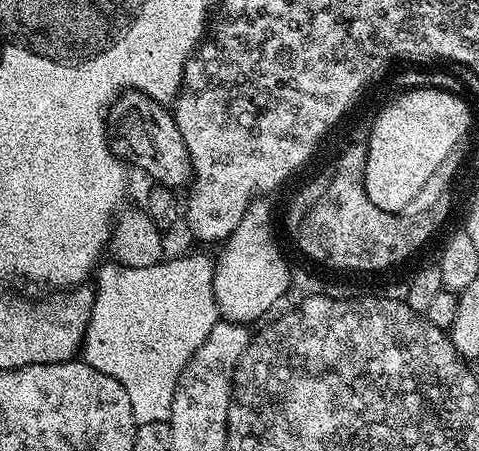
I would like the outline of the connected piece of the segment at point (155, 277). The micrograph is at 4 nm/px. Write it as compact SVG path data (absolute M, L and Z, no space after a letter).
M204 253L168 257L148 267L109 264L101 264L94 273L94 289L98 295L94 299L90 323L84 332L82 360L102 371L102 375L110 375L110 379L118 379L118 383L122 383L137 425L167 421L174 403L176 384L186 363L190 363L194 351L206 343L206 335L210 335L216 322L221 320L220 309L214 299L216 266L213 258L208 258Z

